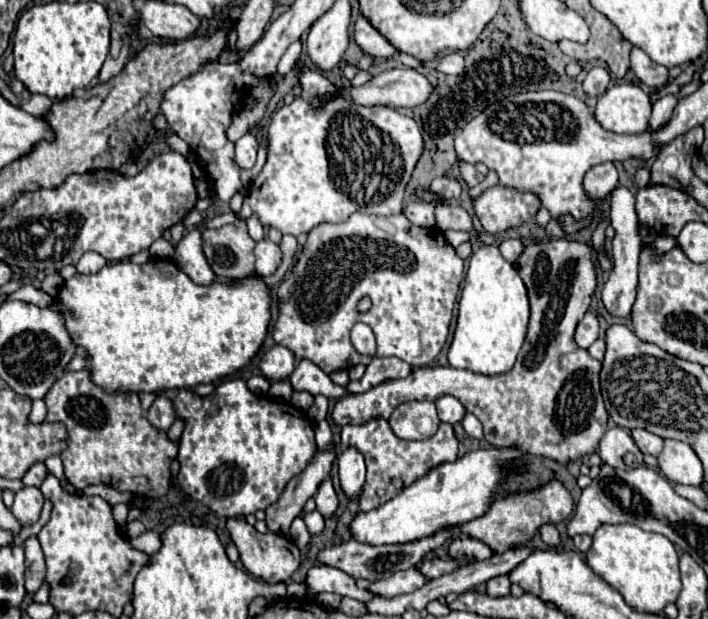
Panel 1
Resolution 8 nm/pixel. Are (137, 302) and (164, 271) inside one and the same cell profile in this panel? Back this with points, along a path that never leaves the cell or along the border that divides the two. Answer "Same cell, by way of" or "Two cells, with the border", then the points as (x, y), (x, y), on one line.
Same cell, by way of (141, 295)

